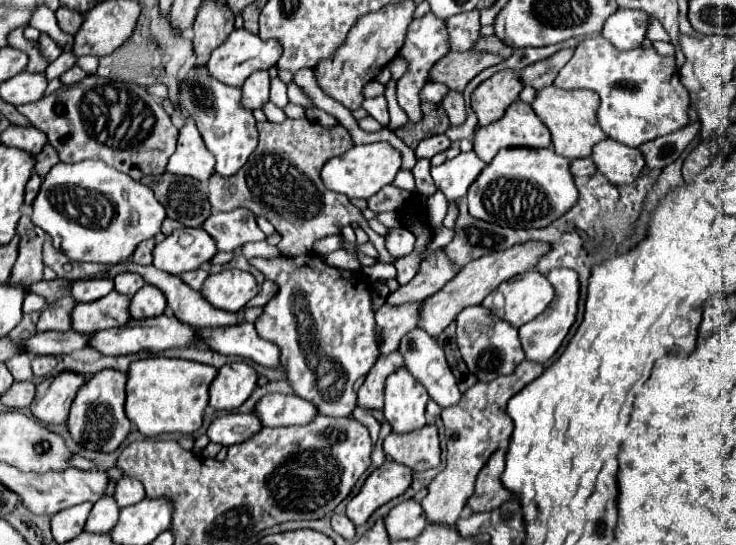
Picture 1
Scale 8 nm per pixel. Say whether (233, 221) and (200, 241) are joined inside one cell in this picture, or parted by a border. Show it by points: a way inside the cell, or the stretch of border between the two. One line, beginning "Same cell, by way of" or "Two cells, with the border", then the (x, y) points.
Two cells, with the border (202, 228), (207, 233), (209, 233), (209, 235), (211, 235), (213, 239), (215, 239), (215, 241), (217, 242), (218, 251)

